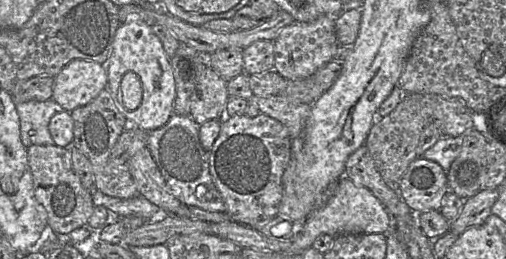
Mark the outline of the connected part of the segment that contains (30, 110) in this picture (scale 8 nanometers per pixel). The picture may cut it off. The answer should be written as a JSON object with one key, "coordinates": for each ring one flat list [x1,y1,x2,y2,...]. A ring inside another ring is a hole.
{"coordinates":[[53,99,46,101,27,101,16,104,20,119,20,139,28,148,32,145,55,145,50,132,49,122,56,112,64,109]]}

